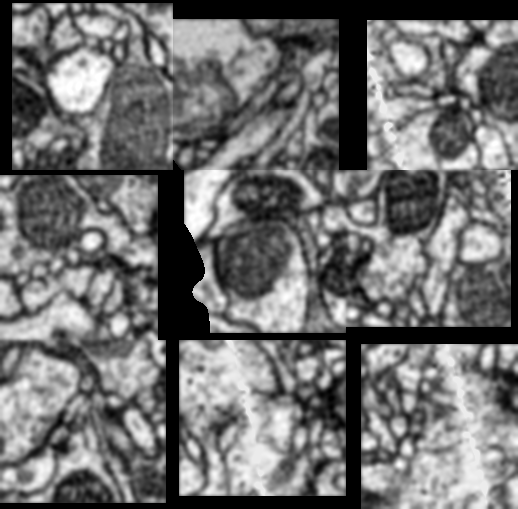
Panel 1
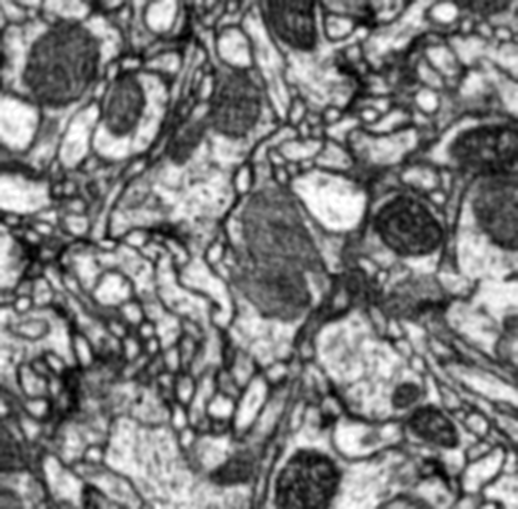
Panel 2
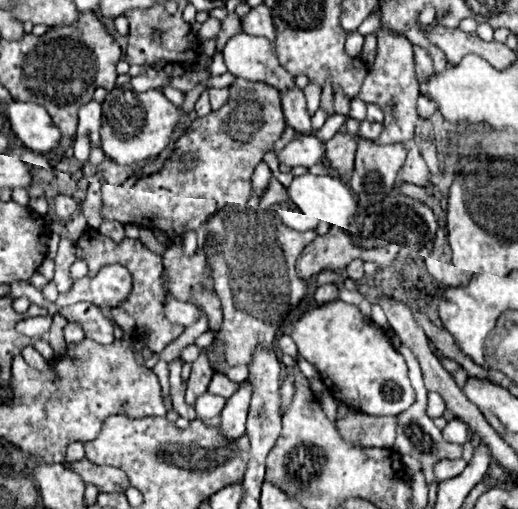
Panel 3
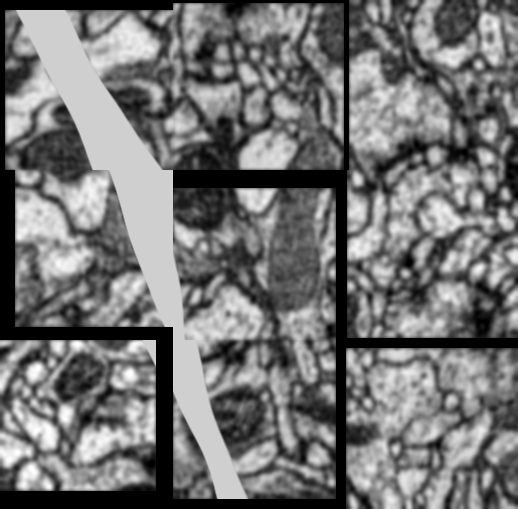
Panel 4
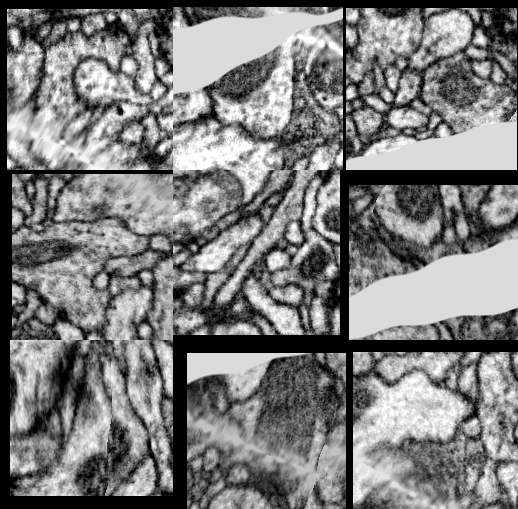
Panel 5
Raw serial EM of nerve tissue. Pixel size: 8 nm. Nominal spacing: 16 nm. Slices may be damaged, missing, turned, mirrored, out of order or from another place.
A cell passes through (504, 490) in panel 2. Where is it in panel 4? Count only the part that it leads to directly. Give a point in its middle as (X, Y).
(10, 451)

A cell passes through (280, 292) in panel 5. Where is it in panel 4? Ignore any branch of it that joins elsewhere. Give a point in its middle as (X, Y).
(43, 407)

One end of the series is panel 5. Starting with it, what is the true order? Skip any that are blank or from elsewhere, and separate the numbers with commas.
5, 3, 4, 1, 2

